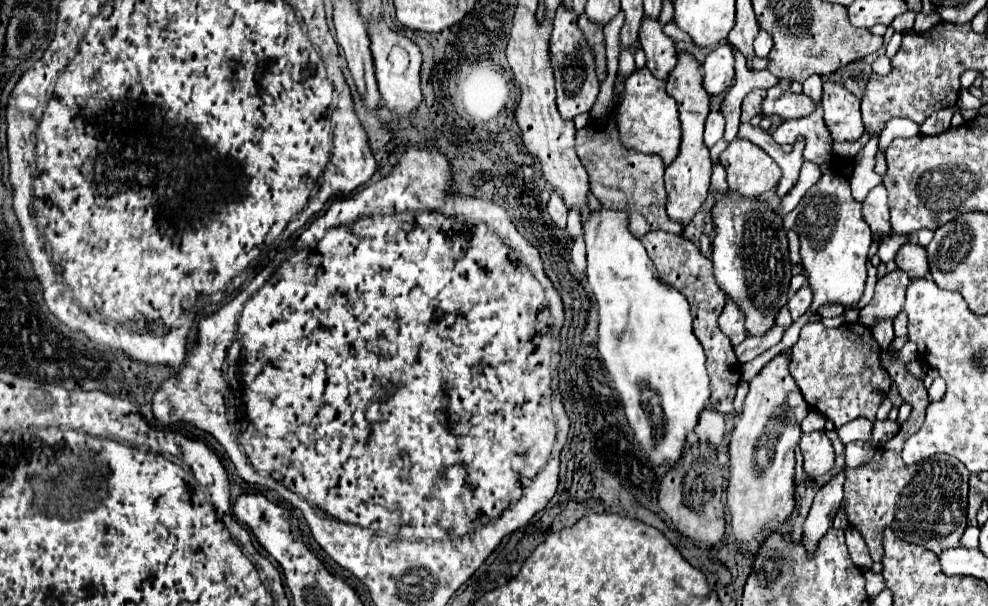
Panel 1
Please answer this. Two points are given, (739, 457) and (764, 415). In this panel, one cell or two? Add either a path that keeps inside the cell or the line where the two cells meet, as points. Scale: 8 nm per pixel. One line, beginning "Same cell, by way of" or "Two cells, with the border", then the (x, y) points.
Same cell, by way of (750, 436)

